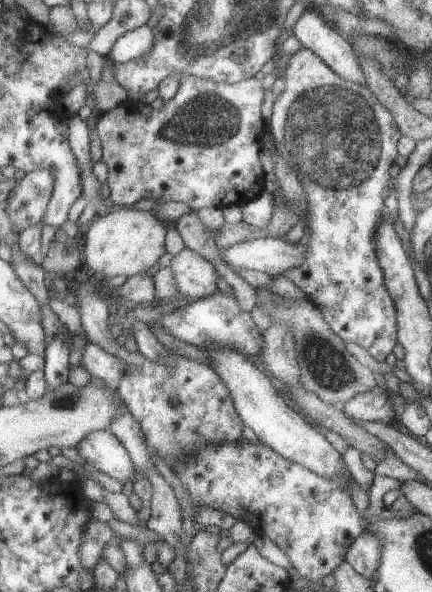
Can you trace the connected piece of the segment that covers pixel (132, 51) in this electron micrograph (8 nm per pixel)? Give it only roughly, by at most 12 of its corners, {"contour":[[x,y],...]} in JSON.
{"contour":[[143,24],[121,36],[110,56],[127,63],[155,50],[157,38]]}

